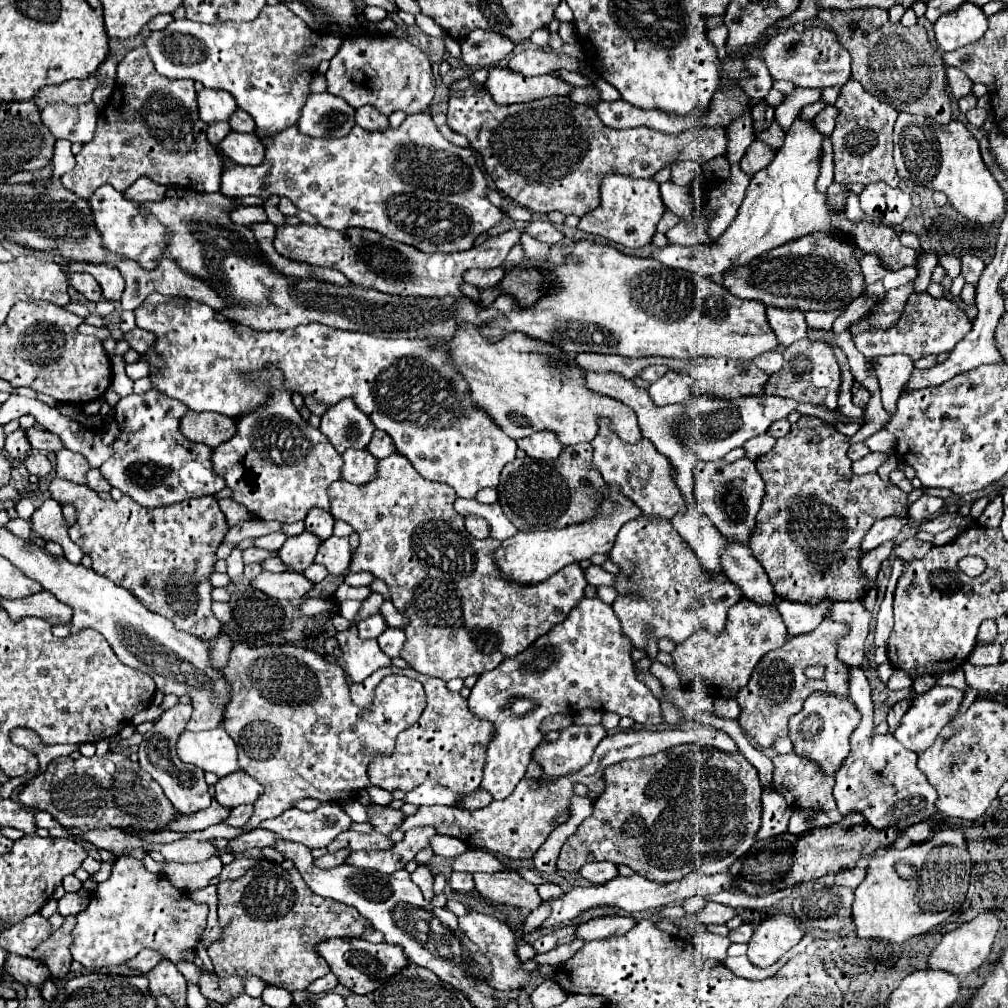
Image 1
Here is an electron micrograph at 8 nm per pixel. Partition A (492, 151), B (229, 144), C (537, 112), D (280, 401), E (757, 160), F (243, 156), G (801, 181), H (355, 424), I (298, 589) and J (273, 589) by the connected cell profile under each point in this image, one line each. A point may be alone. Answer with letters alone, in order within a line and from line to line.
A C
B F
D
E
G
H
I J

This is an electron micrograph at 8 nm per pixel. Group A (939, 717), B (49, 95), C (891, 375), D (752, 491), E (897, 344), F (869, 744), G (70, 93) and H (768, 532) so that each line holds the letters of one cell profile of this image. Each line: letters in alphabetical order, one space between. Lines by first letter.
A
B G
C
D
E
F
H

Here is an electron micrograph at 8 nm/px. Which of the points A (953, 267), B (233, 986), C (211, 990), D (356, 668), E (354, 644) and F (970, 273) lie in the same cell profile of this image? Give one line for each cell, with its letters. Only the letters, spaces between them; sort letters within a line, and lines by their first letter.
A
B C
D E
F

